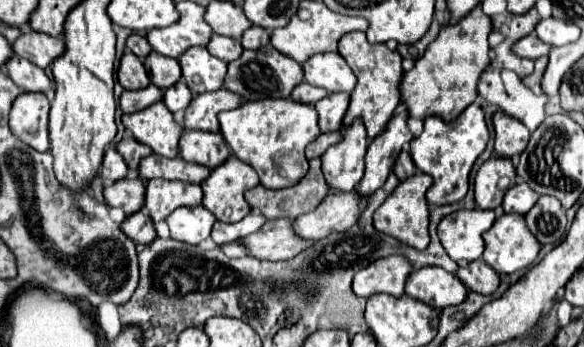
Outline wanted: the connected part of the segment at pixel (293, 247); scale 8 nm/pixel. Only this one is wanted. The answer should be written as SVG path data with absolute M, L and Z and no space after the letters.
M288 217L266 221L262 231L256 231L254 235L250 235L250 239L242 239L242 243L256 259L268 259L268 261L292 259L310 245L314 245L314 241L298 237L292 229L292 223L294 219Z

